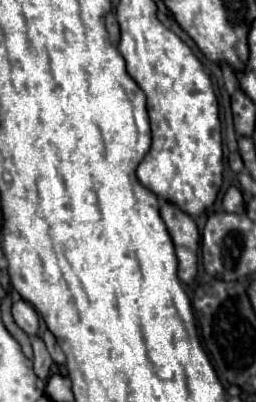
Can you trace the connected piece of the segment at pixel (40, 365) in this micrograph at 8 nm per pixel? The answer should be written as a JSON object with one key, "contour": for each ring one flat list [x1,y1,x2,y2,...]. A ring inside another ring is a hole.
{"contour":[[35,336,33,338,33,366,35,366,35,374,45,380,47,374,49,374,51,364,53,364,53,360,51,360,47,348,45,348,43,338,41,336]]}

